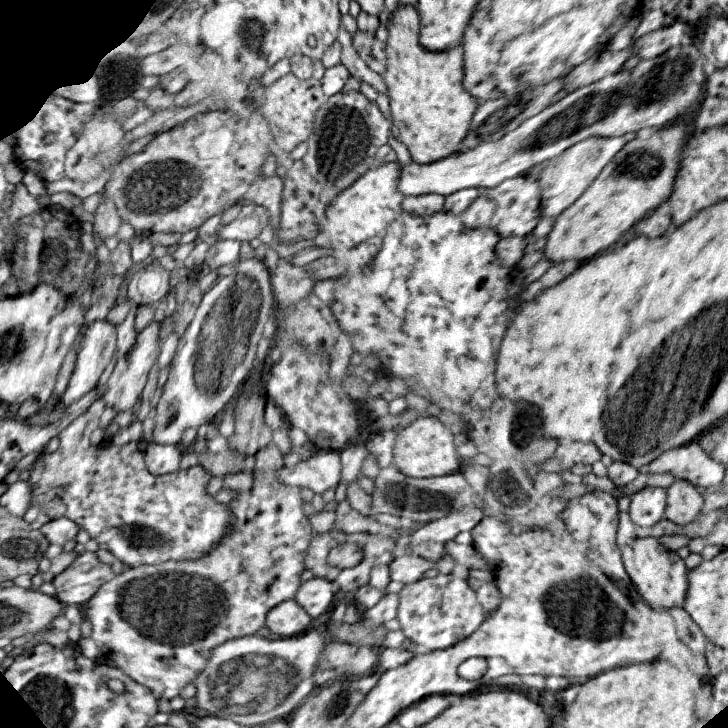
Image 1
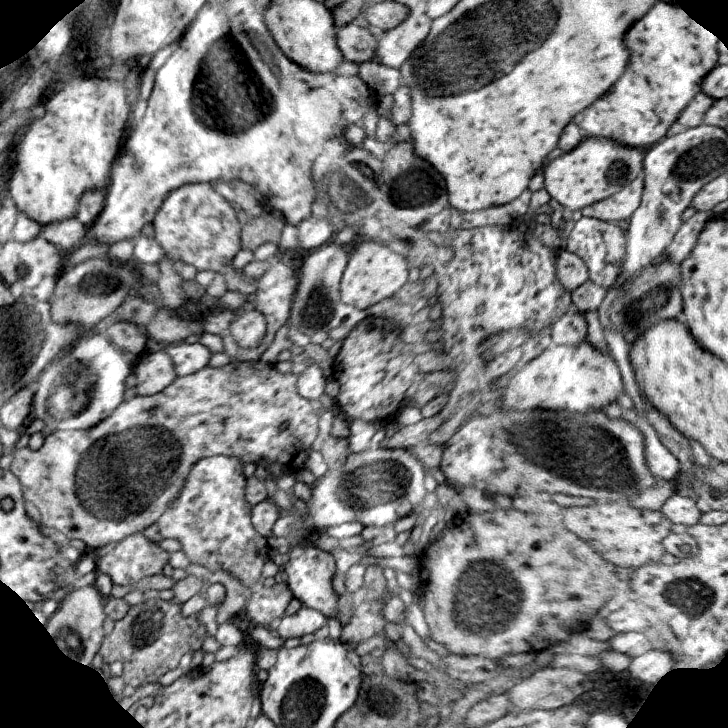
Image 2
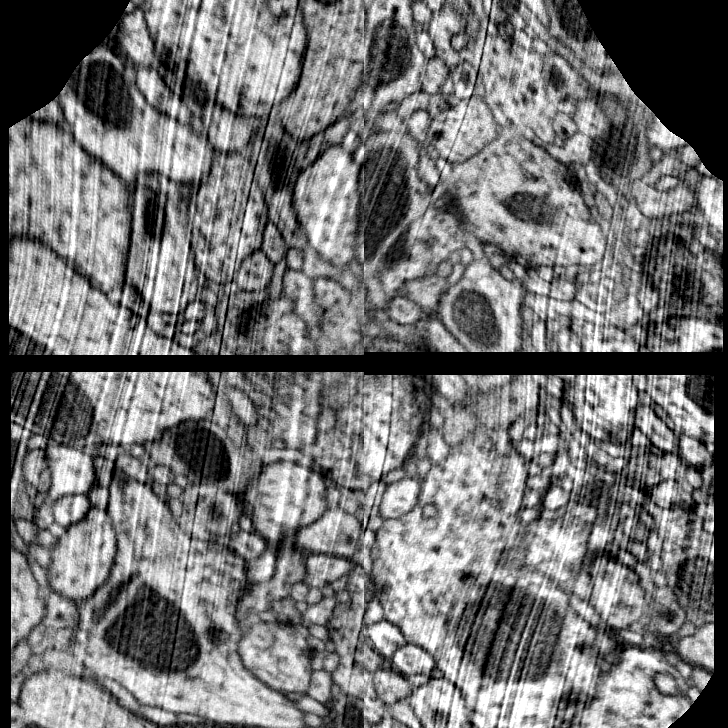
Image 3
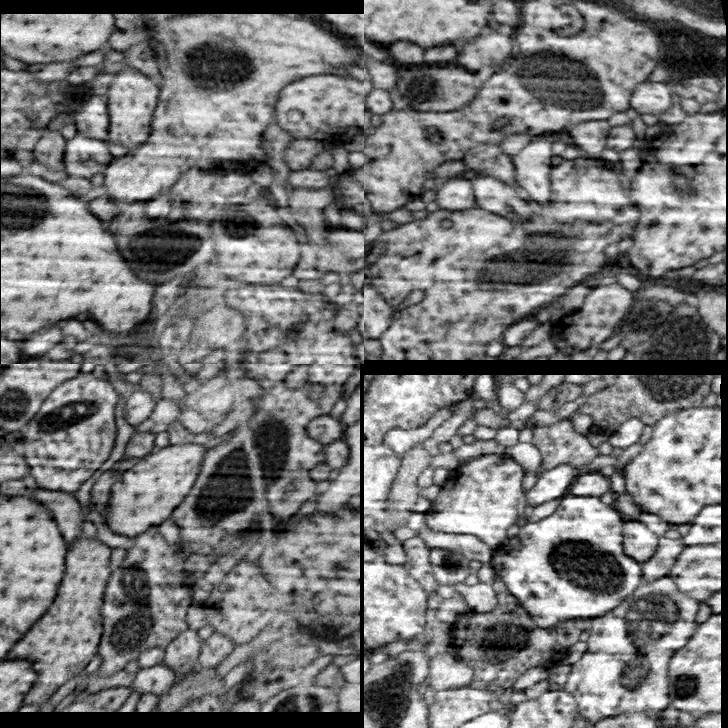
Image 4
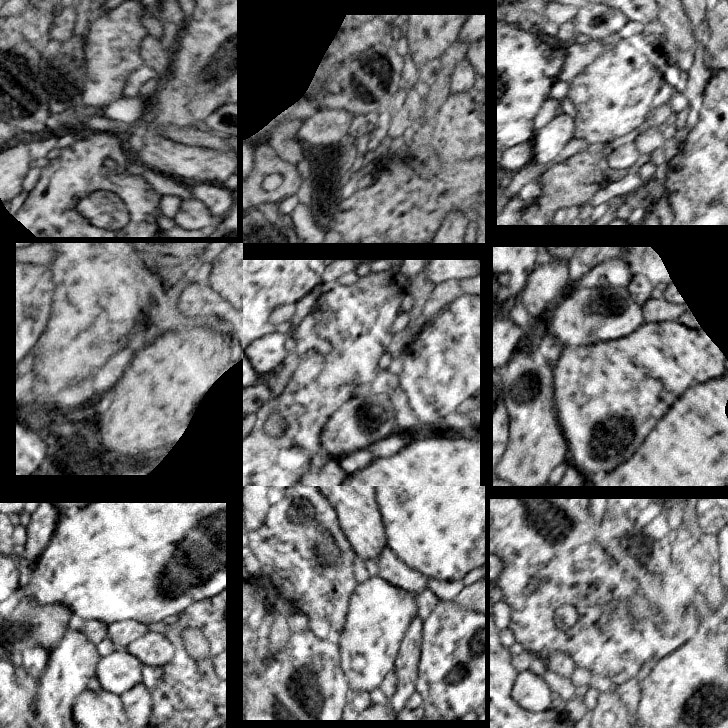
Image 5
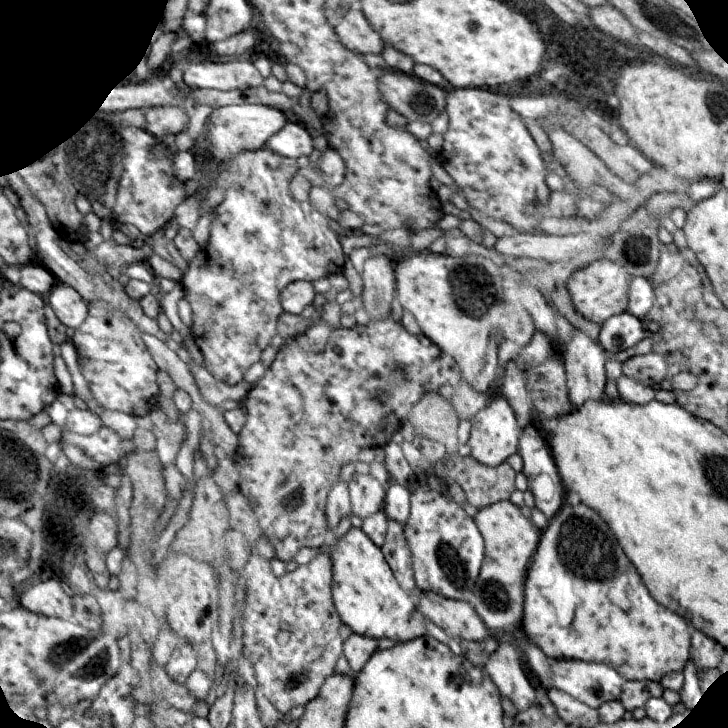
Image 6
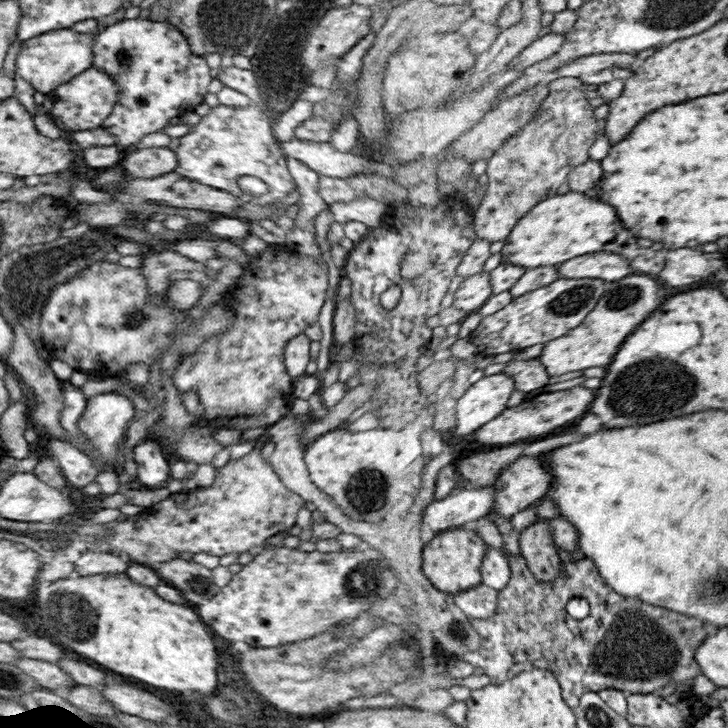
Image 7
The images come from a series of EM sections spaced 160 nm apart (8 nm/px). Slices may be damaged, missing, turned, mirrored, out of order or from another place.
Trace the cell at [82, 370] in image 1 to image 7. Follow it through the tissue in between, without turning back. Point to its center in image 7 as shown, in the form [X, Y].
[151, 162]

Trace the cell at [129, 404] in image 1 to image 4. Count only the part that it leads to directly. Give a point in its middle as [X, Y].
[485, 496]

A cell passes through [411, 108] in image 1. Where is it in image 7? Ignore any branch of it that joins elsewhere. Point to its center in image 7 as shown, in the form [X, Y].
[693, 68]

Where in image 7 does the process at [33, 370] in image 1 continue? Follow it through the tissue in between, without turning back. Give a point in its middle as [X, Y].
[156, 76]

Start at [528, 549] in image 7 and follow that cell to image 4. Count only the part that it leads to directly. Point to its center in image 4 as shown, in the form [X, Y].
[48, 149]

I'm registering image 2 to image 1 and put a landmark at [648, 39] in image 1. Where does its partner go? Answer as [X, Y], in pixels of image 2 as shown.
[724, 191]

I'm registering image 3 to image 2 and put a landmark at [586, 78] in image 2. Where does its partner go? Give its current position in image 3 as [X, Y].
[57, 289]

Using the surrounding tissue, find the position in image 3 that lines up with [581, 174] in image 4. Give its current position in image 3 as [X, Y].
[492, 716]

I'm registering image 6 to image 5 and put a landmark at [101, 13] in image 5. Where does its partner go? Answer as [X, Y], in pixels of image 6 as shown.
[118, 207]

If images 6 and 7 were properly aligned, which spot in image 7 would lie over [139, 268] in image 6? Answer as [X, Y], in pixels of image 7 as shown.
[161, 237]

